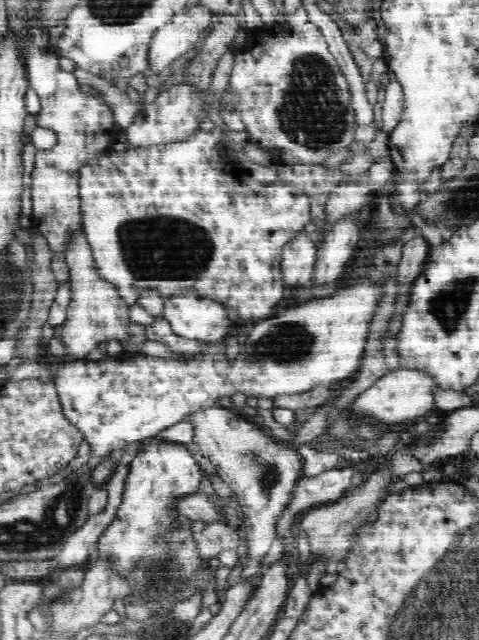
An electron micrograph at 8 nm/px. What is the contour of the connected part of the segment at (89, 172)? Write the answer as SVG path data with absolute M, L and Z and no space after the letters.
M215 125L215 130L199 131L182 141L127 149L121 152L121 166L119 168L113 162L109 166L109 170L103 170L97 164L97 160L87 161L82 166L78 182L80 205L82 206L82 230L84 236L87 237L88 244L91 245L92 262L96 274L103 280L115 285L121 294L121 299L127 305L137 304L139 295L149 289L158 291L164 297L170 297L171 294L180 294L183 290L189 288L199 288L199 290L205 290L207 298L211 298L215 302L223 302L223 306L229 306L229 308L235 310L240 323L243 320L249 320L247 323L254 323L272 317L273 308L289 294L282 278L283 247L295 238L297 232L303 231L303 228L309 224L309 220L311 220L311 197L305 195L301 189L295 188L293 184L279 180L272 183L255 181L255 188L241 188L241 180L245 180L245 176L249 176L249 172L226 154L225 147L220 142L223 136L222 132L223 130L219 128L219 125Z

